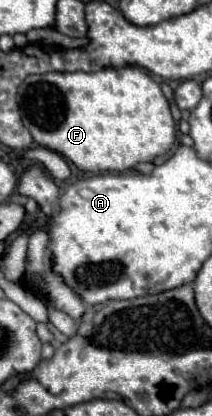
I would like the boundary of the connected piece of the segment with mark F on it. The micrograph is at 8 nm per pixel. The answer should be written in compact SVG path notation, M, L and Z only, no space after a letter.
M108 67L96 73L52 71L44 75L28 75L18 87L18 107L22 123L30 131L32 139L38 145L68 157L82 171L126 173L138 163L166 155L176 141L170 105L158 83L140 67Z

